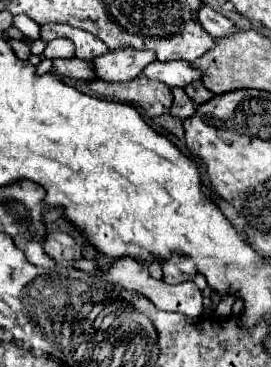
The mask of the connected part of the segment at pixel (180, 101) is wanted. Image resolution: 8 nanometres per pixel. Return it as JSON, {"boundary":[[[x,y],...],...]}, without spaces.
{"boundary":[[[172,88],[172,92],[174,92],[174,104],[170,108],[170,114],[180,118],[192,118],[196,112],[196,104],[188,98],[184,88]]]}

